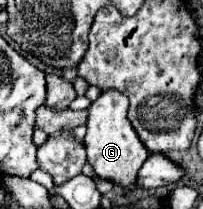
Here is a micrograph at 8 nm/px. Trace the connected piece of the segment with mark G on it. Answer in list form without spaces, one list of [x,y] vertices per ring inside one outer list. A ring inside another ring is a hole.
[[[102,92],[102,96],[88,108],[88,132],[84,136],[84,146],[88,152],[88,162],[98,178],[132,190],[136,186],[138,170],[148,158],[148,148],[144,148],[144,144],[128,124],[126,114],[128,98],[122,92]]]

